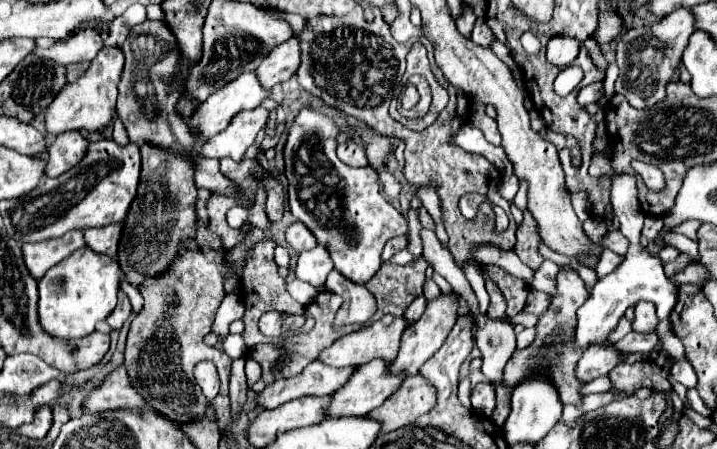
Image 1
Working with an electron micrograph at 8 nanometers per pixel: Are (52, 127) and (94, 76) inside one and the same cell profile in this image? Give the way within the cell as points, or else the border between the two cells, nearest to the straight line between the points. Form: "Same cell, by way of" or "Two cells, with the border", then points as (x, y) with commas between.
Same cell, by way of (66, 114)

